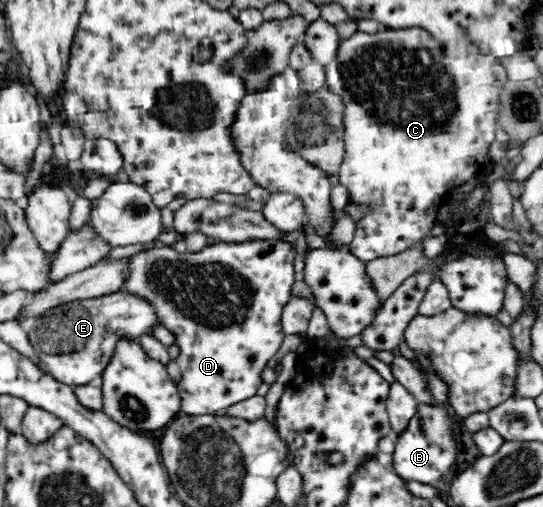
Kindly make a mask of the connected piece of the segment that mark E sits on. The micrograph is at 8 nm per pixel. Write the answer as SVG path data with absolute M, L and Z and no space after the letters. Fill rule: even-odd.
M120 290L100 297L69 301L48 309L33 320L33 327L27 335L33 349L44 363L47 374L68 387L76 387L87 385L90 381L102 377L103 371L107 369L115 355L114 350L118 341L135 339L139 335L149 333L149 329L156 324L161 323L156 319L153 307L149 303Z

